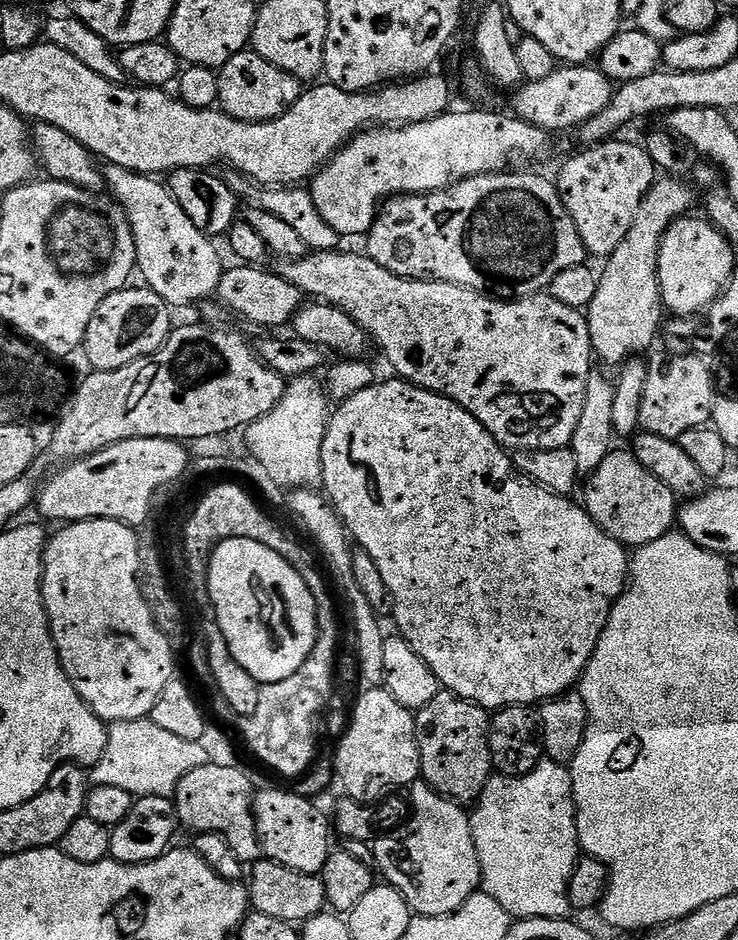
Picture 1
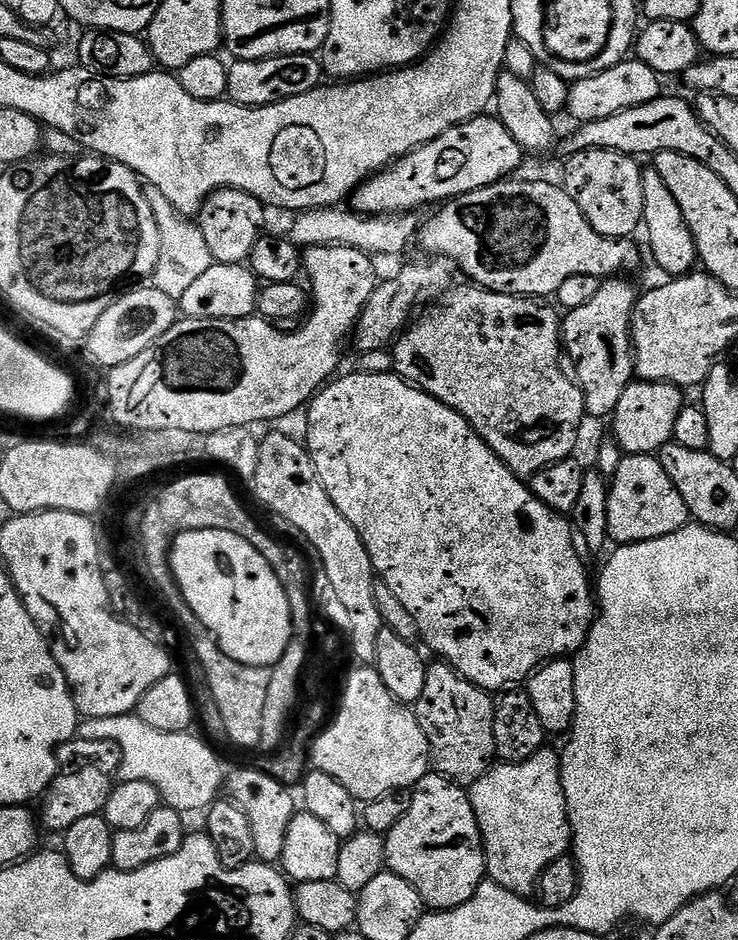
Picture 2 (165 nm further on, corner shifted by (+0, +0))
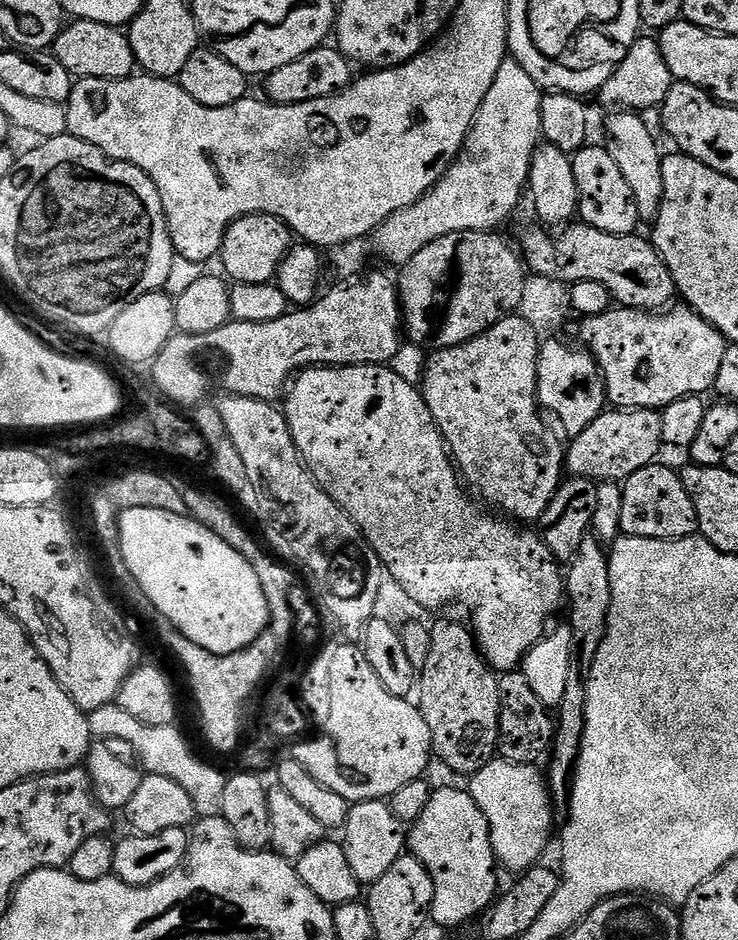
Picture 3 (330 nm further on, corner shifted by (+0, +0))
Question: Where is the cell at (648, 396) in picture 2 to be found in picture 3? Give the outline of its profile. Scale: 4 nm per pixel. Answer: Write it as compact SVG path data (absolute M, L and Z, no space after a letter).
M626 408L623 410L606 410L582 434L571 437L566 448L566 472L568 476L581 476L597 482L623 482L630 474L642 470L653 463L662 449L662 418L655 408Z

